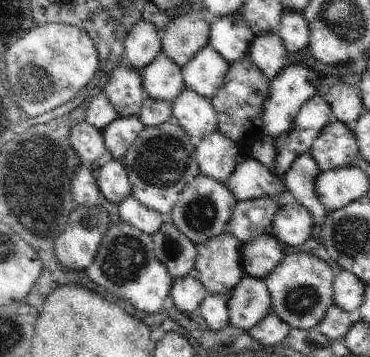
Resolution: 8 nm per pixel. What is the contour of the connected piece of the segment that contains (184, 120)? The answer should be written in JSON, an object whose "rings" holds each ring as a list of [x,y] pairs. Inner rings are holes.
{"rings":[[[183,88],[173,100],[173,120],[194,139],[203,139],[218,130],[216,110],[210,99]]]}

